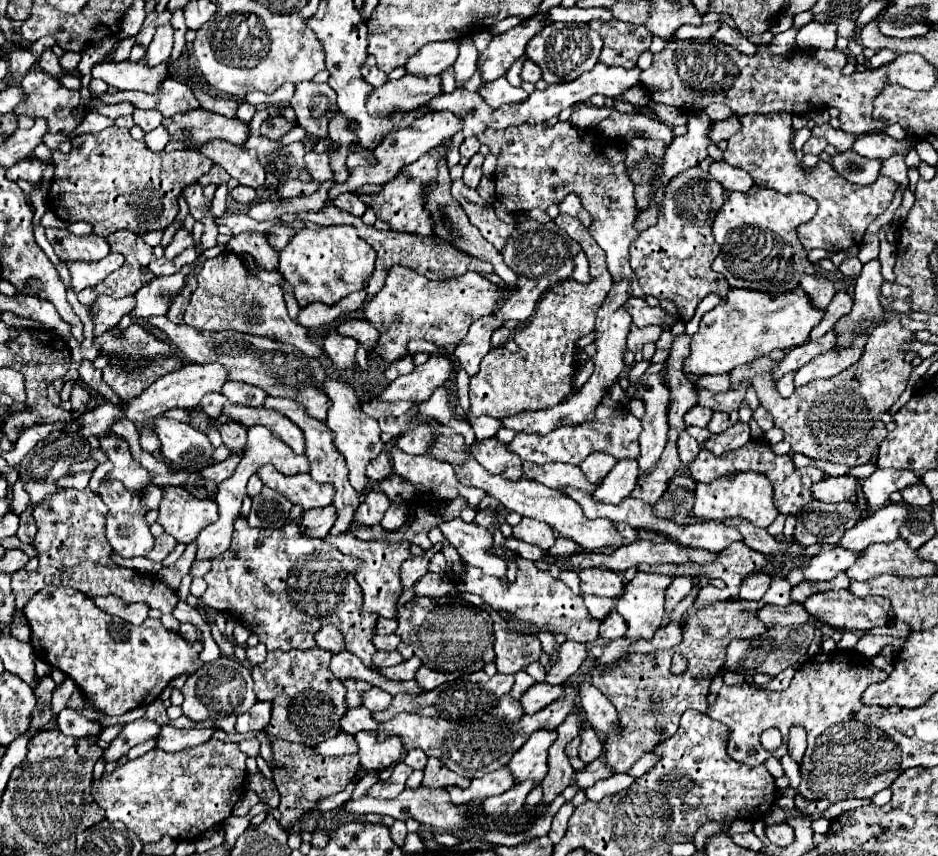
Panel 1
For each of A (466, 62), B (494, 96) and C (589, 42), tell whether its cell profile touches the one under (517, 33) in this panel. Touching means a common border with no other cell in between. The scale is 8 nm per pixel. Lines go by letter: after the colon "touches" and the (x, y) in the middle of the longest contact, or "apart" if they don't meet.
A: touches (476, 61)
B: touches (493, 80)
C: touches (533, 37)

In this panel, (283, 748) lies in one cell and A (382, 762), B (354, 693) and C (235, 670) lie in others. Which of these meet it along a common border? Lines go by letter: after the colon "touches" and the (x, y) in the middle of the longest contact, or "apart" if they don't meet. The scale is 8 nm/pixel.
A: touches (359, 761)
B: apart
C: apart

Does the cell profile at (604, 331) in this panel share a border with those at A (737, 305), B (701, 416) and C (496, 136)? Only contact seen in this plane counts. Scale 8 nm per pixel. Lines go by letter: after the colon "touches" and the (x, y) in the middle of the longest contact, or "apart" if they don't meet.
A: apart
B: apart
C: touches (630, 282)

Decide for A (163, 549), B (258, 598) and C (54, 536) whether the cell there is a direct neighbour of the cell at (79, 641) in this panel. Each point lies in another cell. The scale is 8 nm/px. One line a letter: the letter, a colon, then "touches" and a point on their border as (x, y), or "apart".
A: apart
B: apart
C: touches (57, 586)

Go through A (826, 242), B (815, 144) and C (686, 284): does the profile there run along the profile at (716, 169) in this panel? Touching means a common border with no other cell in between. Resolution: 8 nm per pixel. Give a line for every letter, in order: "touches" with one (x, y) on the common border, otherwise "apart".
A: touches (741, 169)
B: apart
C: touches (718, 181)

